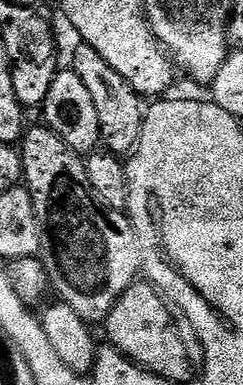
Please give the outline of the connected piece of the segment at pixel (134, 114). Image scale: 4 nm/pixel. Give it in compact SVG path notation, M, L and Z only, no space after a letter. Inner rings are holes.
M84 44L78 45L78 47L73 54L71 69L77 73L79 80L83 80L87 92L91 92L95 112L99 112L101 146L108 153L128 156L139 144L139 136L145 123L146 107L141 106L142 95L137 94L135 88L131 88L131 84L127 84L127 80L123 80L123 76L119 76L119 72L113 70L111 64L107 64L107 60L103 60L103 56L99 56L99 52L95 52L95 48Z

